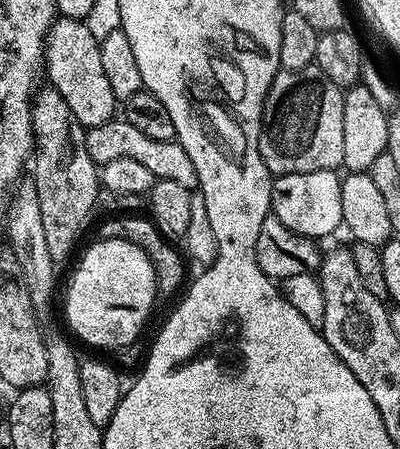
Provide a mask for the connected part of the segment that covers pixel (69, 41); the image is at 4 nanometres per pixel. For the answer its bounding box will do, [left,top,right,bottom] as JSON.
[44,17,117,127]

